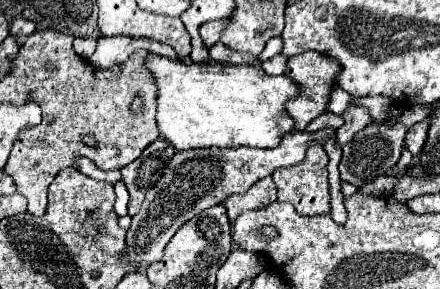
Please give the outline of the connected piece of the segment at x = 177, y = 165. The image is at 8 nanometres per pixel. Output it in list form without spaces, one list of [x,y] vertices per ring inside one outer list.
[[[322,128],[318,132],[288,132],[278,148],[260,150],[240,146],[236,150],[228,148],[200,148],[200,150],[182,150],[166,164],[162,178],[146,192],[144,204],[136,216],[132,216],[132,226],[126,234],[126,252],[120,260],[128,260],[132,266],[146,268],[154,262],[160,262],[164,256],[166,244],[172,240],[176,230],[184,226],[190,218],[224,202],[232,194],[246,192],[260,178],[270,176],[278,168],[294,166],[304,160],[306,150],[312,144],[324,144],[336,136],[336,128]]]

